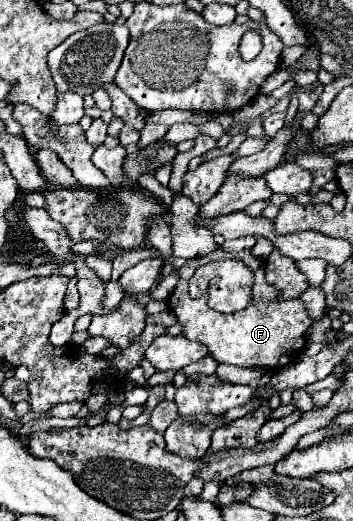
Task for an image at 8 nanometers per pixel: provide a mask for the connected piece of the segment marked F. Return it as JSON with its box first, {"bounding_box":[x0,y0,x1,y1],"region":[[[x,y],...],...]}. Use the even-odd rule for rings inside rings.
{"bounding_box":[169,250,311,368],"region":[[[217,250],[209,254],[209,256],[201,256],[201,258],[191,258],[185,262],[185,266],[181,266],[179,270],[179,282],[175,286],[175,290],[169,296],[169,306],[177,316],[177,322],[183,326],[183,336],[191,342],[201,342],[209,348],[211,356],[217,362],[225,362],[225,364],[235,364],[235,366],[247,366],[247,368],[283,368],[287,364],[291,364],[293,360],[297,360],[297,356],[303,354],[305,348],[305,332],[311,324],[307,312],[305,312],[305,304],[301,300],[289,300],[289,302],[277,302],[277,290],[273,286],[265,284],[265,262],[255,258],[251,254],[251,250],[239,250],[239,252],[225,252],[225,250]],[[219,258],[241,258],[245,264],[249,264],[249,268],[255,274],[255,284],[253,284],[253,300],[255,304],[251,308],[247,308],[245,312],[239,314],[221,314],[215,312],[208,306],[207,296],[201,298],[192,298],[187,292],[187,282],[193,276],[195,268],[199,268],[201,264],[207,264],[209,260],[219,260]]]}

